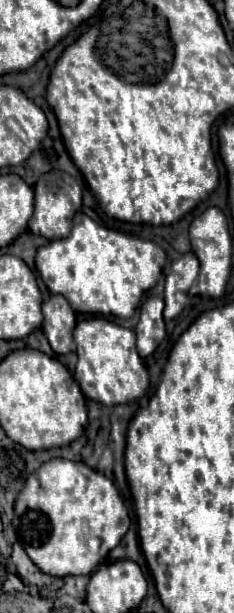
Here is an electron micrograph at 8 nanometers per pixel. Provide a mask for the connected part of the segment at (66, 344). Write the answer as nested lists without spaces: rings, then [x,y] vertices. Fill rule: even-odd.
[[[52,294],[50,300],[42,304],[44,314],[44,334],[56,354],[68,354],[76,350],[72,340],[72,330],[76,326],[76,314],[70,308],[68,300],[60,294]]]

